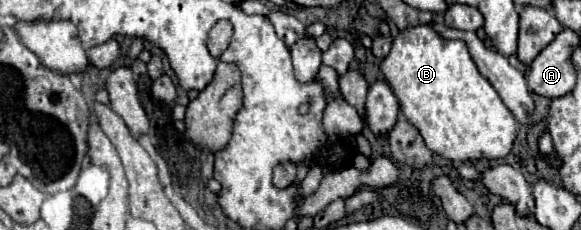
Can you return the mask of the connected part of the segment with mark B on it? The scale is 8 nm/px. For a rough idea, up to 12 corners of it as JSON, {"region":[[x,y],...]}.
{"region":[[430,24],[380,70],[432,152],[498,160],[518,122]]}

